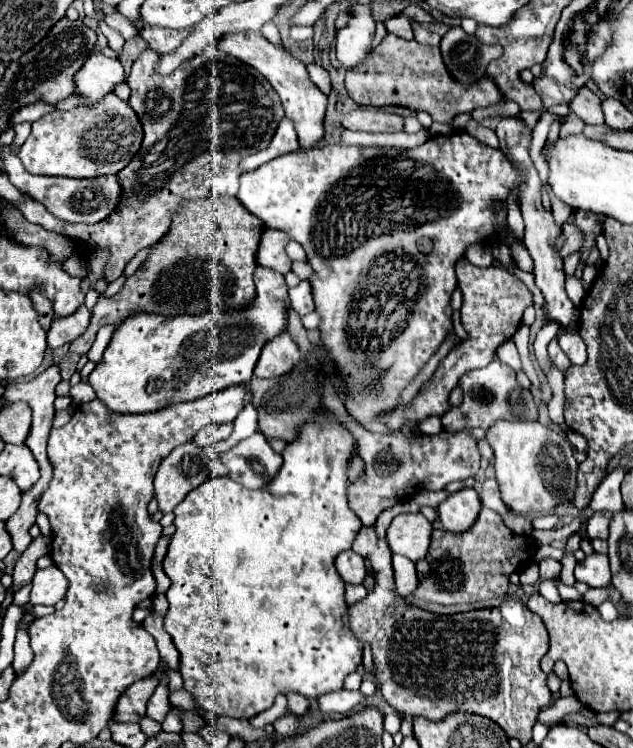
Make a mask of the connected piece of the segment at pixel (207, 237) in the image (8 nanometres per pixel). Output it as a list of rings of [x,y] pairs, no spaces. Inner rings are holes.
[[[209,195],[203,199],[185,199],[173,215],[165,237],[151,249],[149,257],[135,275],[125,281],[121,291],[109,299],[99,297],[87,331],[71,343],[69,351],[85,355],[101,325],[119,325],[123,317],[133,311],[171,317],[181,313],[205,313],[215,307],[223,311],[243,309],[255,297],[255,253],[263,229],[263,221],[247,213],[237,197]]]

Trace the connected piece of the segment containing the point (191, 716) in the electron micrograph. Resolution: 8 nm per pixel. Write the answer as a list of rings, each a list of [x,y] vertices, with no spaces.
[[[180,709],[183,711],[183,732],[198,732],[205,725],[204,720],[193,712]]]

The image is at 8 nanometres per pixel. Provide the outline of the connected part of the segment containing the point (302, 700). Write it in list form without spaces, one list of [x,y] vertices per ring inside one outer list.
[[[287,693],[287,701],[289,701],[289,711],[293,711],[295,715],[303,715],[309,707],[309,699],[299,693]]]

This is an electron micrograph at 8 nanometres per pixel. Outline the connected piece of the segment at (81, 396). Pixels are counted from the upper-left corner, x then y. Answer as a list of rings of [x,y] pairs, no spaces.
[[[80,382],[70,389],[70,396],[76,405],[87,403],[96,398],[95,392],[88,382]]]

